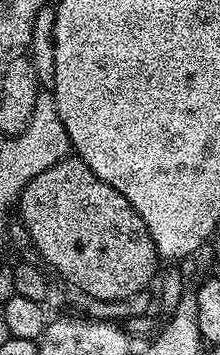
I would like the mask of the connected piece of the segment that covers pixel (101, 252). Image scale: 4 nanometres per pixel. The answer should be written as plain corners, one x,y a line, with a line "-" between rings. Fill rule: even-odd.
69,155
54,163
54,167
46,167
42,175
34,175
34,179
30,179
20,192
19,209
20,221
33,247
40,252
39,260
45,266
53,265
60,272
61,279
69,281
71,288
80,289
95,299
122,300
151,286
158,258
154,239
150,239
150,231
146,223
142,223
142,215
138,215
138,211
134,211
134,207
130,207
130,203
126,203
110,183
98,179
98,175
94,175
94,171
90,171
79,157

